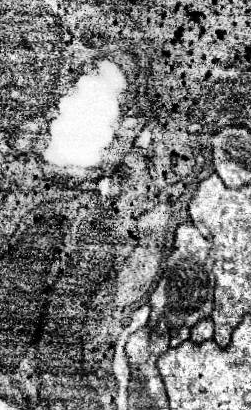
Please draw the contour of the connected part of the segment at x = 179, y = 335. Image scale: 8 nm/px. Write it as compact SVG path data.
M180 326L176 330L172 330L172 336L170 336L170 346L180 346L182 342L186 342L190 338L190 328L188 326Z

